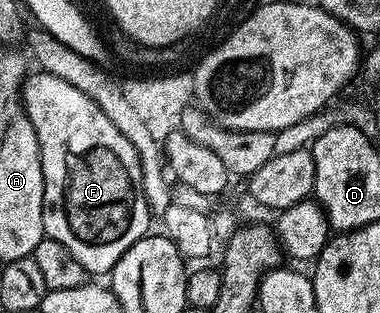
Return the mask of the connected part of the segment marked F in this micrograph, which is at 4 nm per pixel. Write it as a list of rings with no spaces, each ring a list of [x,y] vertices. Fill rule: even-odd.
[[[27,73],[23,81],[22,103],[40,144],[46,237],[64,244],[84,264],[87,275],[109,275],[116,260],[151,229],[140,156],[131,141],[78,88],[58,76],[35,73]]]

